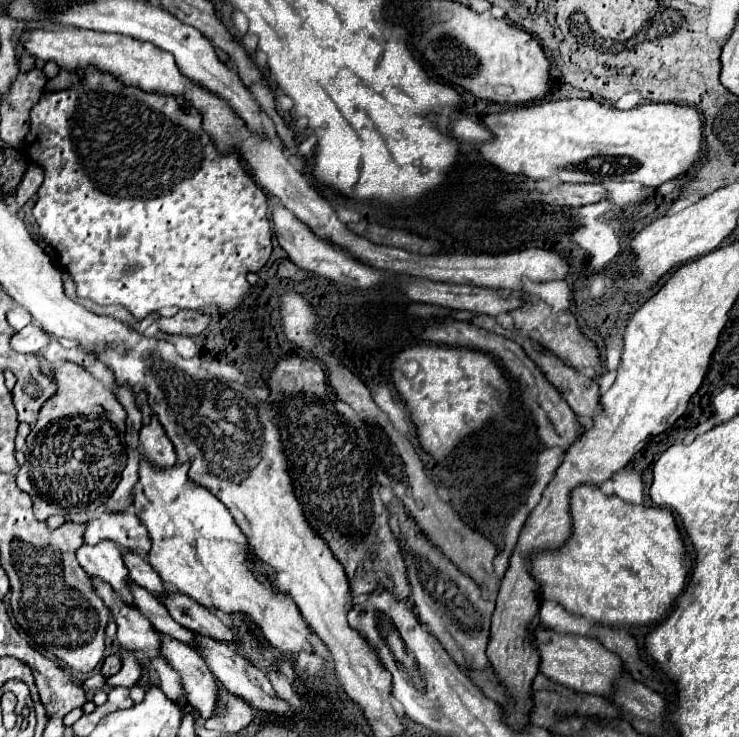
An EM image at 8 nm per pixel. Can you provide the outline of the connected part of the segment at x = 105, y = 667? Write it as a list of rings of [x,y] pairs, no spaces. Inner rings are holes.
[[[110,655],[110,657],[104,659],[100,671],[102,671],[102,675],[110,677],[110,675],[116,675],[116,673],[120,671],[120,667],[122,667],[122,659],[120,659],[120,655]]]

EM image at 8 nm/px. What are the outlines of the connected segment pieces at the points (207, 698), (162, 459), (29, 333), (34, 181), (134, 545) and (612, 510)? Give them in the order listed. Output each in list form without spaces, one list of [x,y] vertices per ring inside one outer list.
[[[162,635],[162,643],[166,643],[166,659],[174,667],[174,671],[182,677],[188,703],[200,713],[202,719],[210,719],[218,709],[218,687],[220,683],[214,679],[214,673],[208,669],[206,659],[198,655],[192,647]]]
[[[152,419],[150,425],[142,427],[140,445],[142,445],[142,457],[154,467],[168,469],[176,463],[174,447],[166,437],[166,433],[162,431],[162,425],[158,423],[158,419]]]
[[[30,323],[22,331],[14,333],[10,339],[10,347],[16,353],[38,353],[48,343],[50,343],[50,335],[46,335],[36,323]]]
[[[28,167],[22,183],[16,189],[18,205],[24,205],[38,191],[38,187],[42,185],[42,179],[44,179],[44,171],[40,167]]]
[[[132,513],[122,515],[102,515],[96,521],[90,521],[86,527],[86,543],[96,545],[100,541],[114,541],[120,549],[128,549],[134,553],[148,555],[150,551],[150,537],[142,521]]]
[[[578,485],[570,493],[572,535],[560,549],[534,551],[530,573],[540,585],[542,599],[560,603],[568,613],[602,625],[652,625],[664,619],[686,587],[692,559],[686,553],[670,511],[622,501],[618,495],[604,495],[596,485]]]

